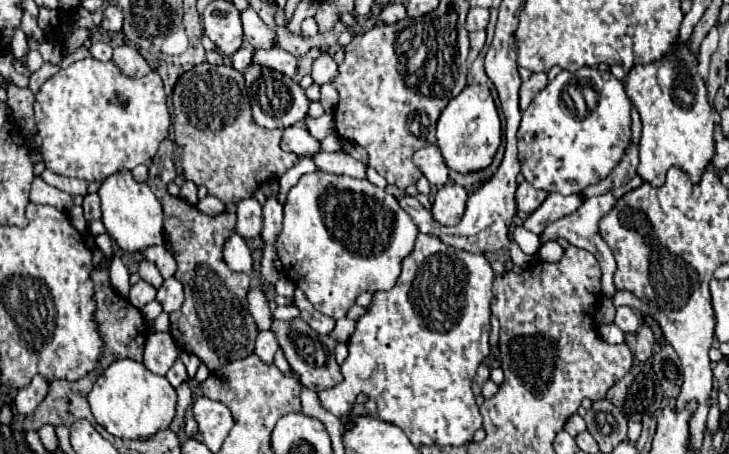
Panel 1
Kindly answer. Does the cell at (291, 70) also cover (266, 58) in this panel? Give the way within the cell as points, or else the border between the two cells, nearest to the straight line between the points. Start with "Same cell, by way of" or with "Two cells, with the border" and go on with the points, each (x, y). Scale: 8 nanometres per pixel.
Same cell, by way of (278, 65)

